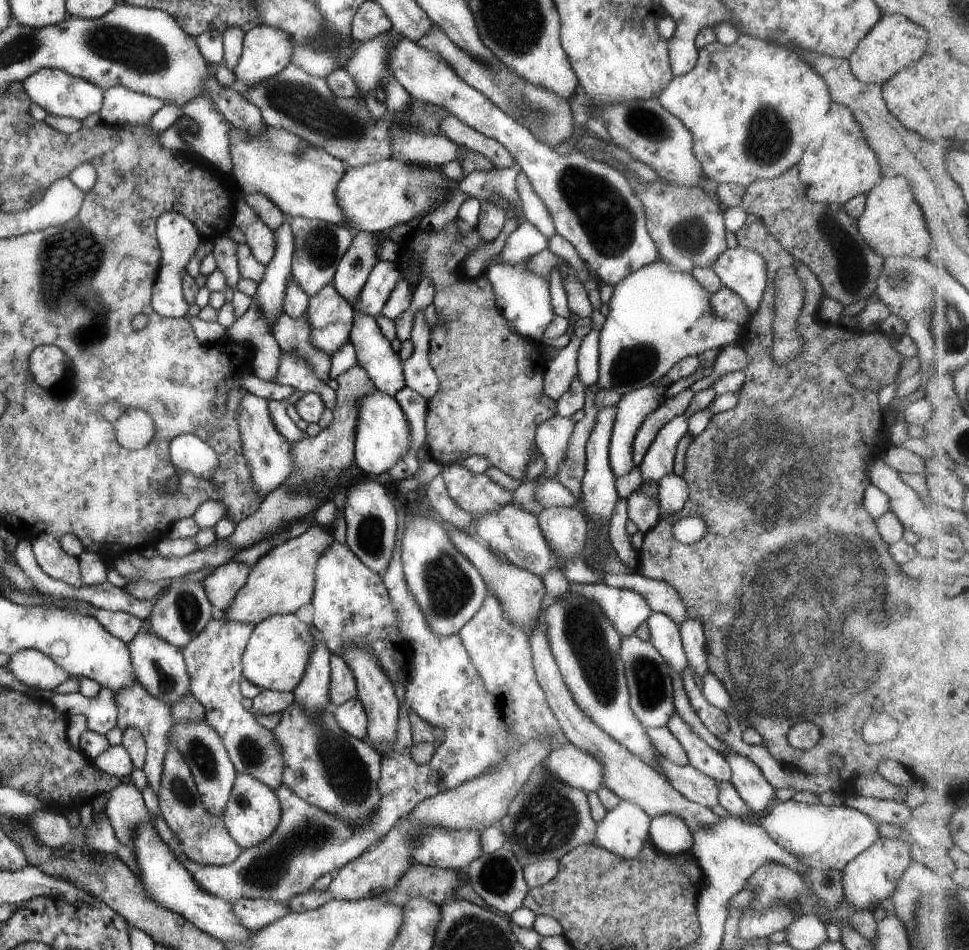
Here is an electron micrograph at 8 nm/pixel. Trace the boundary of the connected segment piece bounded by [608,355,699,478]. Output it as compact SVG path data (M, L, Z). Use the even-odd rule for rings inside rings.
M686 356L678 360L663 376L659 376L655 382L647 384L637 390L629 390L627 394L620 396L619 400L616 402L615 406L617 408L617 414L615 415L615 422L613 422L613 428L611 428L611 436L609 439L608 446L608 459L611 470L613 471L613 476L615 478L623 477L628 474L631 469L633 469L634 464L632 461L631 454L631 444L633 444L633 437L639 428L639 424L643 422L659 406L661 402L660 396L662 392L668 387L675 384L676 381L681 380L681 378L687 378L691 376L695 370L697 370L697 356Z

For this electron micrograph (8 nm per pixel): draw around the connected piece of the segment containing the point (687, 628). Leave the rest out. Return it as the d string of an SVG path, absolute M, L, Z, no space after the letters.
M688 618L679 624L678 630L688 667L701 678L703 672L708 669L702 626L697 620Z

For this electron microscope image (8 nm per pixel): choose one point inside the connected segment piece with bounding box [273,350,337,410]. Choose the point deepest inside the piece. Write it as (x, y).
(293, 371)

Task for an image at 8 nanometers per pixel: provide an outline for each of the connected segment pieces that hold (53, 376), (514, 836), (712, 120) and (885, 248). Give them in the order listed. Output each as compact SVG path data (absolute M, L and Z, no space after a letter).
M41 345L32 350L28 358L29 371L32 371L33 382L48 389L64 376L64 352L55 345Z
M545 759L533 766L523 786L507 804L505 816L497 823L503 830L505 846L522 866L545 859L558 861L569 850L593 845L595 840L595 822L589 814L586 793L557 782L555 776L543 770L543 764Z
M743 34L729 45L715 40L699 48L695 66L685 74L672 76L656 99L689 130L693 156L707 179L745 187L761 179L775 178L796 165L832 102L823 78L797 52Z
M881 177L881 180L866 192L865 208L857 218L857 230L867 246L881 258L926 258L931 248L929 230L921 208L913 200L911 186L902 177Z

